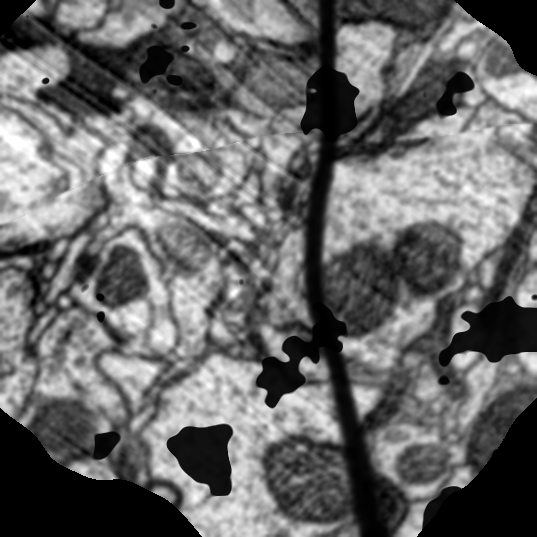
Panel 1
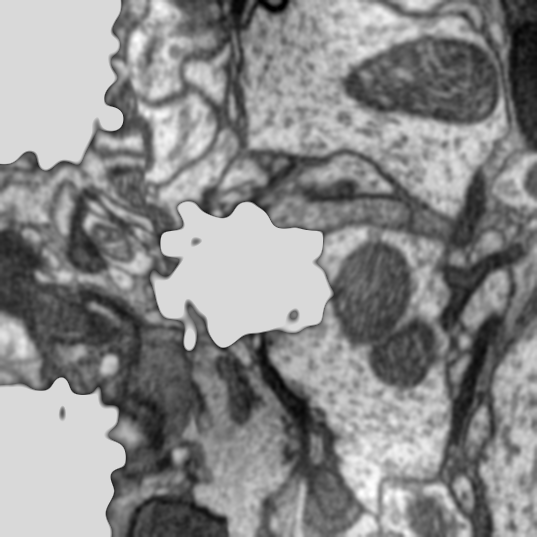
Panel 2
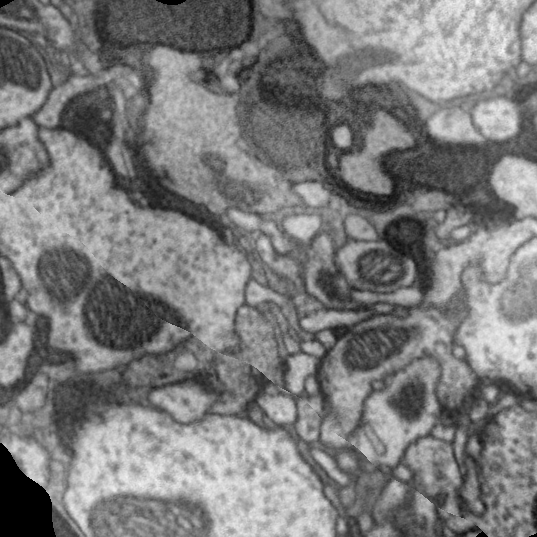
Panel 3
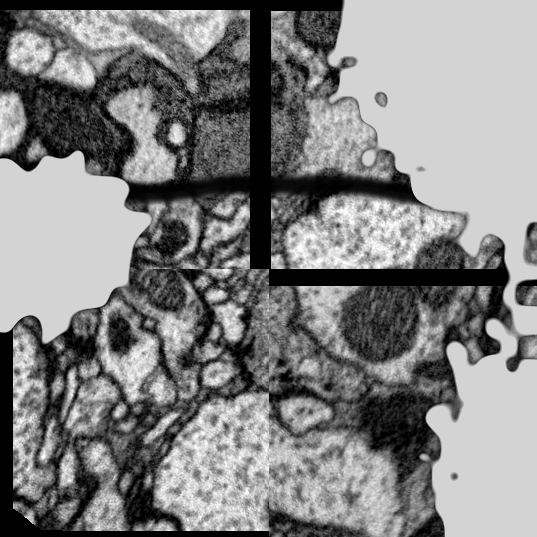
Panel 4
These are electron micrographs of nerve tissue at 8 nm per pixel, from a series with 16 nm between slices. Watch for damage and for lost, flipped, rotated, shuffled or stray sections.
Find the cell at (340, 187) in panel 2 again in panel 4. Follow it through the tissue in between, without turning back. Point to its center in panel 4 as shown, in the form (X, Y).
(297, 412)

